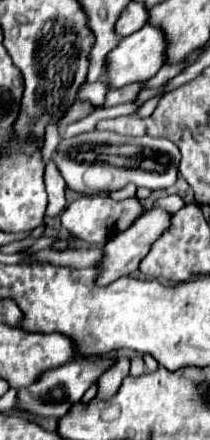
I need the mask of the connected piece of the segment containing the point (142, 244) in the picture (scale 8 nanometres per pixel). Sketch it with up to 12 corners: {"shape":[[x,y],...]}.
{"shape":[[160,207],[140,215],[104,245],[98,285],[138,269],[170,227]]}

